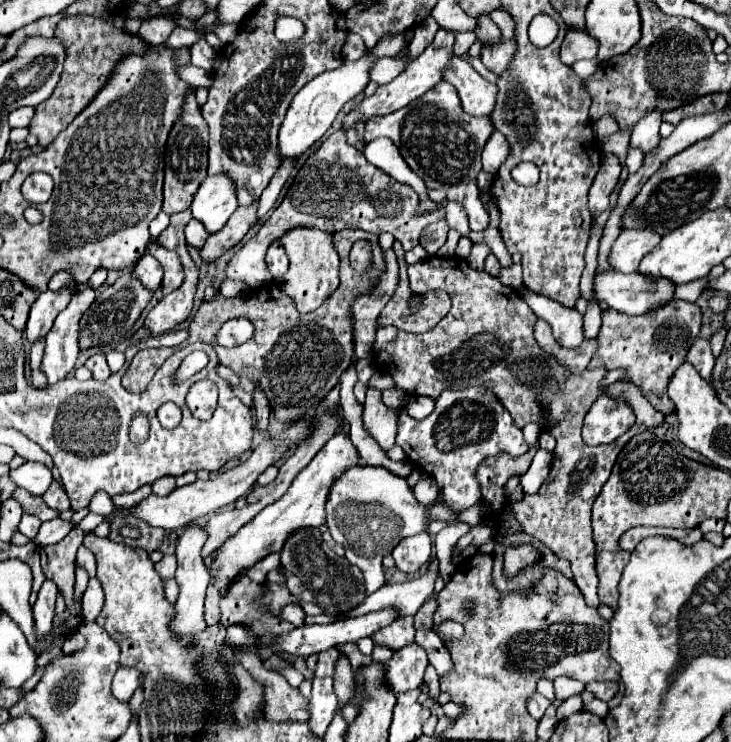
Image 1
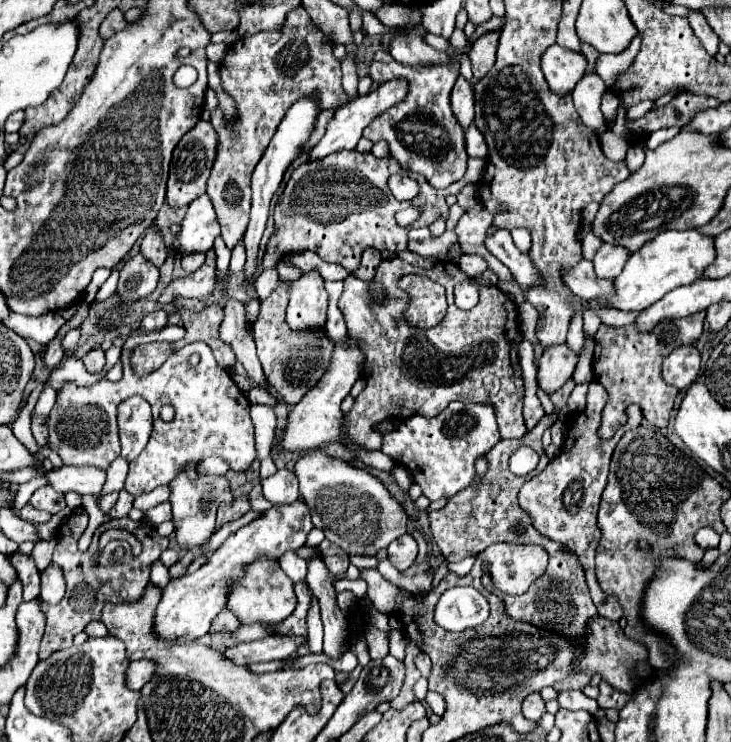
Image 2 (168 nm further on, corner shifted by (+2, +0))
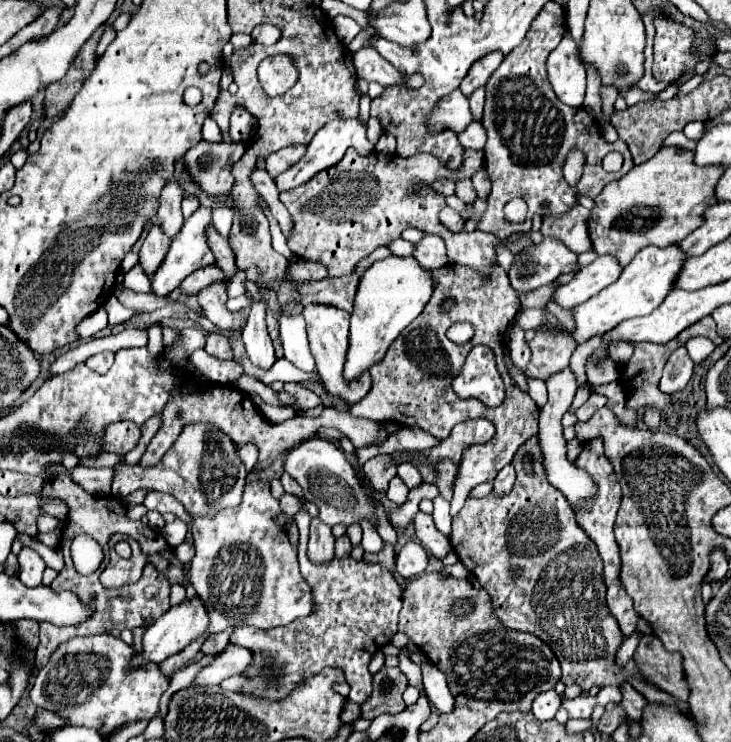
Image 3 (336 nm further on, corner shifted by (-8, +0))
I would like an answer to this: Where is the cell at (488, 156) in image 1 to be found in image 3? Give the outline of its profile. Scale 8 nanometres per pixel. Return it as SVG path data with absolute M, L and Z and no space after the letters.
M472 122L464 132L458 134L458 140L464 148L472 148L472 150L482 150L484 142L486 142L486 134L484 134L484 126L480 122Z

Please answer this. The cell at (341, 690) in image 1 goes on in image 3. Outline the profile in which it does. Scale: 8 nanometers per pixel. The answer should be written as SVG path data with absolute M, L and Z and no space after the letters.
M312 518L310 524L310 540L308 540L308 558L320 566L328 566L334 558L334 536L330 526Z

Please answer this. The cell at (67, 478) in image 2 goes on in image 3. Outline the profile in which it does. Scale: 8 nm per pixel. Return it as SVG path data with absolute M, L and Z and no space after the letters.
M188 424L164 456L162 464L154 468L142 468L140 464L128 466L124 462L118 462L114 466L116 478L112 478L112 494L116 498L124 498L138 488L162 490L182 502L184 510L192 518L212 518L212 514L222 508L238 506L244 494L248 472L234 452L236 446L232 444L232 440L212 424Z

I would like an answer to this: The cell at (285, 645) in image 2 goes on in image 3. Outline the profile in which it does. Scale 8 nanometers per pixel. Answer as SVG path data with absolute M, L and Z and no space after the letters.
M232 646L232 650L228 648L222 656L216 658L214 664L206 666L194 680L194 686L214 686L220 684L222 680L234 676L234 674L242 674L246 670L246 666L252 664L252 654L246 646Z

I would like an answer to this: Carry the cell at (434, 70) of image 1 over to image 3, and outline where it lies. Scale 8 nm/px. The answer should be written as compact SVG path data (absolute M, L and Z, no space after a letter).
M356 116L356 118L350 118L350 120L344 120L344 118L342 118L342 120L332 120L332 122L328 122L328 124L314 136L314 140L308 144L308 150L306 150L304 158L302 158L300 162L296 162L290 170L286 170L286 172L282 172L280 176L276 176L278 190L292 190L292 188L296 188L296 186L308 182L308 180L310 180L314 174L318 174L320 170L326 170L326 168L338 164L338 162L342 160L344 152L346 152L350 146L356 148L356 152L362 154L362 156L366 156L366 154L370 154L370 152L374 150L374 146L370 144L370 140L366 140L366 122L362 122L358 116Z

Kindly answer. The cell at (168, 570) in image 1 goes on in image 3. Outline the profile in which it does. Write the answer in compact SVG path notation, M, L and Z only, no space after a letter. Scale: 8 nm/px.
M182 542L178 548L174 548L174 554L182 564L188 564L194 558L194 546L190 542Z

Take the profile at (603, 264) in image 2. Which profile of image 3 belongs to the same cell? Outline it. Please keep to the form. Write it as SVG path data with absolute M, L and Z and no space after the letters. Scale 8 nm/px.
M612 254L598 256L592 264L584 266L572 278L572 282L560 286L554 294L554 298L564 308L578 306L584 300L588 300L590 296L604 290L604 286L612 284L620 276L620 270L622 270L622 266L620 266L620 262L616 262L616 258L612 258Z

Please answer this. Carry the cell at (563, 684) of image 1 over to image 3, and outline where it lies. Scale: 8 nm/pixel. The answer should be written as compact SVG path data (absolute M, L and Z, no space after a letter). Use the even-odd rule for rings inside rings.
M534 436L514 454L514 490L504 498L488 494L478 500L466 500L464 508L452 518L452 550L478 578L480 586L490 592L496 614L504 626L532 632L554 650L562 664L560 680L566 686L578 684L582 690L590 690L594 684L618 686L630 682L648 702L676 704L688 710L686 702L678 702L670 694L644 682L634 662L628 662L626 668L614 664L616 648L622 644L624 636L606 606L602 558L594 542L576 524L564 494L544 478L544 468L540 470L540 464L544 464L544 456ZM526 452L534 456L534 478L528 478L520 464ZM512 566L522 568L522 574L510 576Z

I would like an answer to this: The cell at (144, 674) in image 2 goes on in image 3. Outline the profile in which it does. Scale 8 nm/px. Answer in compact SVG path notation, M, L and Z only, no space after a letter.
M258 480L246 484L240 506L224 508L214 518L196 518L192 522L190 532L196 556L190 562L190 582L208 608L210 628L180 654L158 664L158 670L164 676L172 678L176 670L188 664L208 634L238 624L268 630L286 626L312 612L310 586L298 570L296 548L288 542L288 534L274 522L276 514L280 514L280 506L270 492L270 484Z

